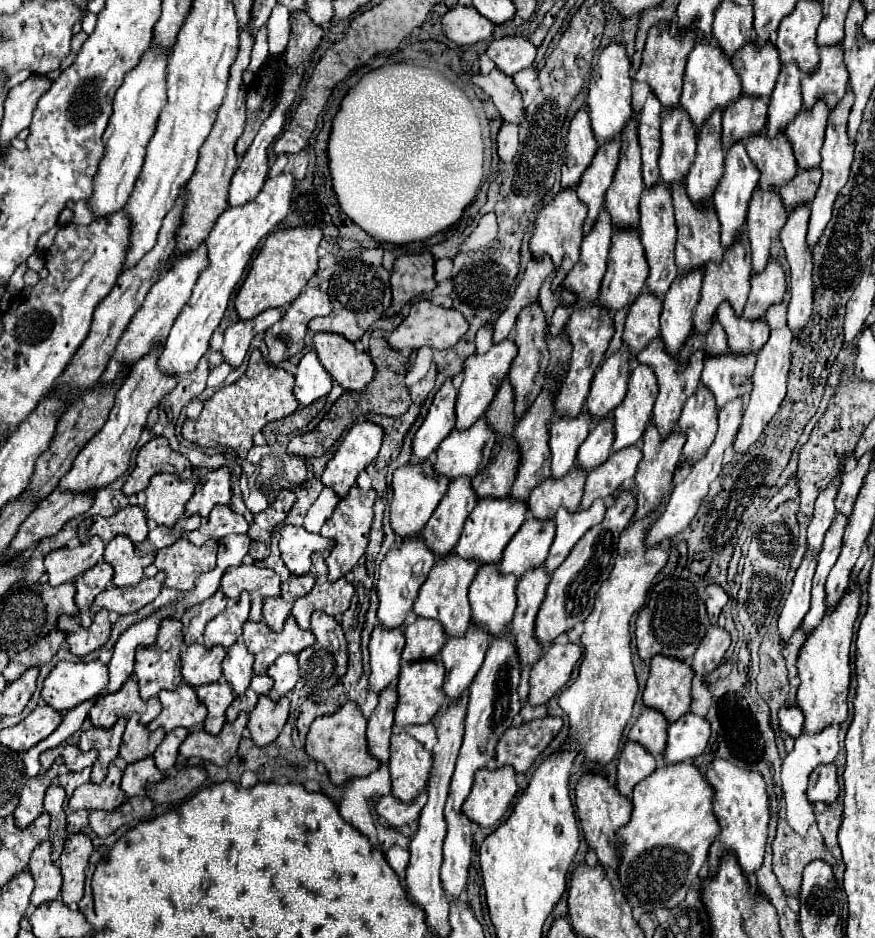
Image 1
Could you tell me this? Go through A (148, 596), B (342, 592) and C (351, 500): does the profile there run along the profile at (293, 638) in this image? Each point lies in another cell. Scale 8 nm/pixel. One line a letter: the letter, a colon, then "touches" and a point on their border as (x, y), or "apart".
A: apart
B: touches (297, 624)
C: apart

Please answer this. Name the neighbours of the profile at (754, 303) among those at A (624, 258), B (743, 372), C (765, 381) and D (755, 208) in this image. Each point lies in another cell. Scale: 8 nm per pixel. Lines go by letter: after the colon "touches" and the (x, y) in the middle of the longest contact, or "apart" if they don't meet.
A: apart
B: apart
C: touches (773, 304)
D: touches (764, 268)

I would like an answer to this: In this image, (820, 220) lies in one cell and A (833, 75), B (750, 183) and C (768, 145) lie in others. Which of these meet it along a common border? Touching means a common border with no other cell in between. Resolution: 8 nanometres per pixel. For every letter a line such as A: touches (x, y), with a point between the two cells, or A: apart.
A: touches (840, 98)
B: apart
C: apart

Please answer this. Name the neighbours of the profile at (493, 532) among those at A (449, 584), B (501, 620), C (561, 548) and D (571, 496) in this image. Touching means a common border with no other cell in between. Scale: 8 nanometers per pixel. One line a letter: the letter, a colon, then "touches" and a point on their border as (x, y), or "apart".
A: touches (467, 557)
B: touches (489, 562)
C: apart
D: touches (527, 508)

